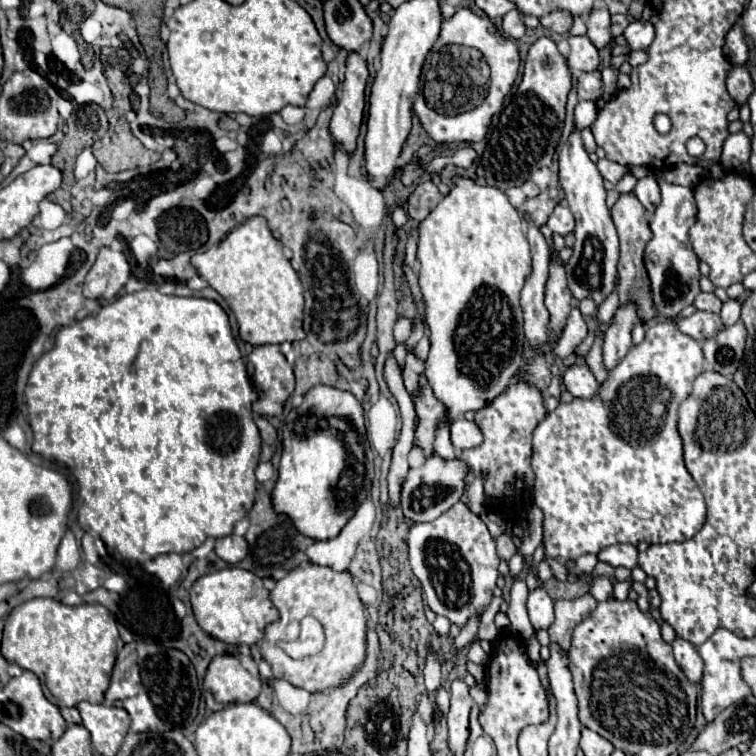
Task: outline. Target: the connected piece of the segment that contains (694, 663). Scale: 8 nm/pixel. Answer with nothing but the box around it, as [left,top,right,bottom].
[674,637,704,683]

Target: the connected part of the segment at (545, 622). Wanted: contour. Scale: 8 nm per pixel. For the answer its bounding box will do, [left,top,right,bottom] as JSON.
[528,587,554,629]

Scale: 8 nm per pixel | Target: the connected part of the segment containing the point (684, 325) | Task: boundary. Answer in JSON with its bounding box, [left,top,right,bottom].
[678,311,722,341]

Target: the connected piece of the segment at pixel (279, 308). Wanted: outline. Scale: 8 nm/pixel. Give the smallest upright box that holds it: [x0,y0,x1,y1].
[192,217,306,345]

